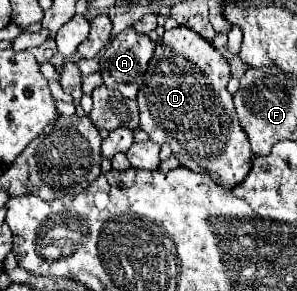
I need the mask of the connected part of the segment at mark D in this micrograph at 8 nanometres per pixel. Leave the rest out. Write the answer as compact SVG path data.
M177 27L157 41L137 105L141 129L153 143L167 143L183 167L209 173L223 187L237 187L251 169L253 153L233 111L233 95L227 91L229 77L227 59L209 41L187 27Z

